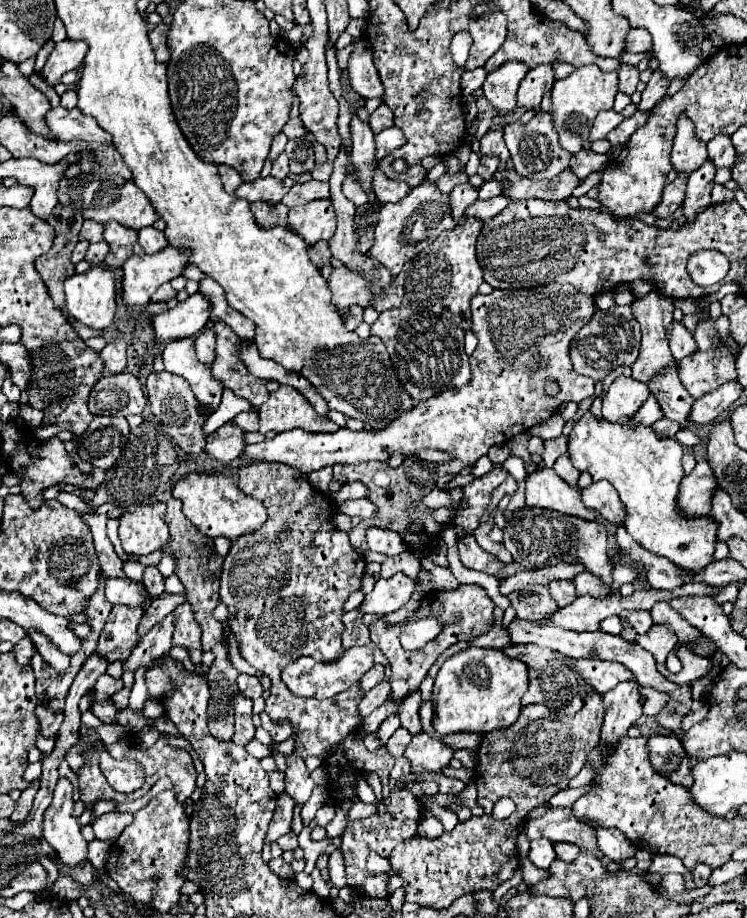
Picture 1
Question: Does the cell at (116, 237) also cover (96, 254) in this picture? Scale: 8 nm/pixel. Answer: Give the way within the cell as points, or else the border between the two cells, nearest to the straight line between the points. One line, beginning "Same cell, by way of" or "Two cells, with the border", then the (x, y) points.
Two cells, with the border (104, 241), (107, 241), (107, 244), (109, 244), (110, 246), (109, 253), (107, 254), (107, 257), (104, 261), (104, 265)

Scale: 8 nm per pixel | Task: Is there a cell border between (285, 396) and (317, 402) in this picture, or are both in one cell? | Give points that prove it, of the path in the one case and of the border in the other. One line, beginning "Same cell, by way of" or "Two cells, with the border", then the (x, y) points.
Two cells, with the border (282, 385), (289, 385), (298, 390), (320, 415), (327, 417)

